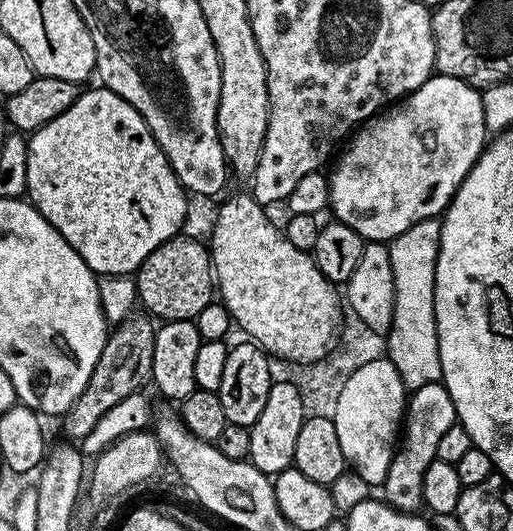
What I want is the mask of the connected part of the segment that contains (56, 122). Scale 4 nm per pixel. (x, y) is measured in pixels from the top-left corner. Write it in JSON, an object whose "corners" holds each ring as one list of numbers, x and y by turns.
{"corners":[[97,87,79,92,76,103,64,111,64,115,56,115,48,123,44,123,40,128,35,129,28,137,28,183,26,184,26,193,31,205,34,205,56,231,72,248,84,259,84,263,96,275,105,275,107,277,120,277,133,274,142,266,144,259,156,251,156,247,163,245,168,239,179,236,182,224,186,218,186,199,187,190,183,189,178,181,178,176,174,173,174,168,168,163,164,151,158,146,158,141,152,135,152,131,146,125,146,120,120,95,116,95,111,89]]}

